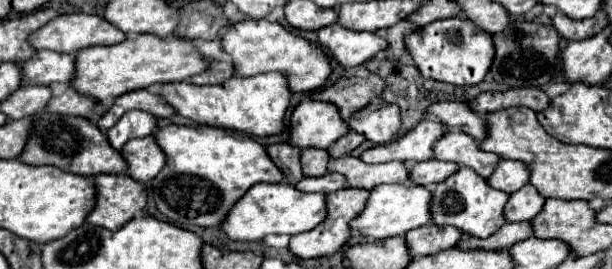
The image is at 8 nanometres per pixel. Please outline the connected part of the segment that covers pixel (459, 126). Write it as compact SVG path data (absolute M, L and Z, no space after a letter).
M435 102L427 108L427 116L437 118L449 130L469 134L477 142L481 142L481 138L487 136L487 124L483 116L471 112L467 108L467 102Z

